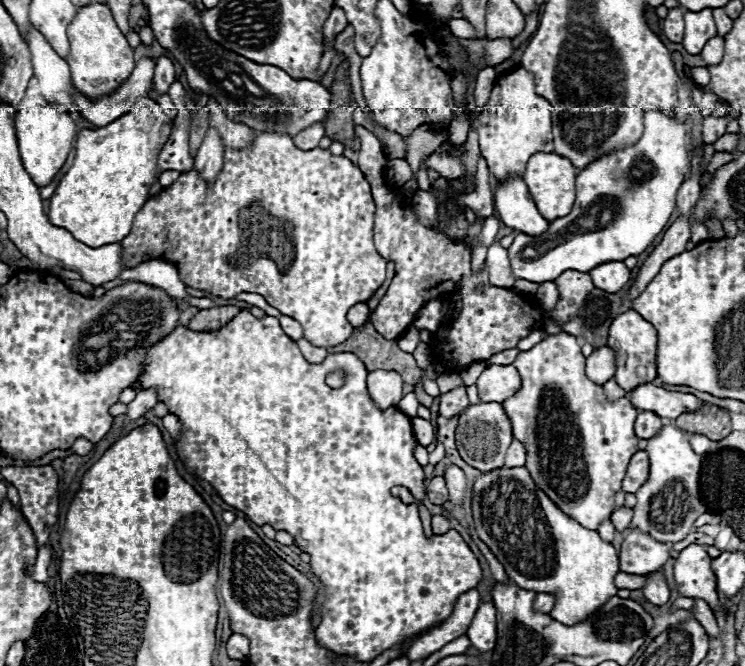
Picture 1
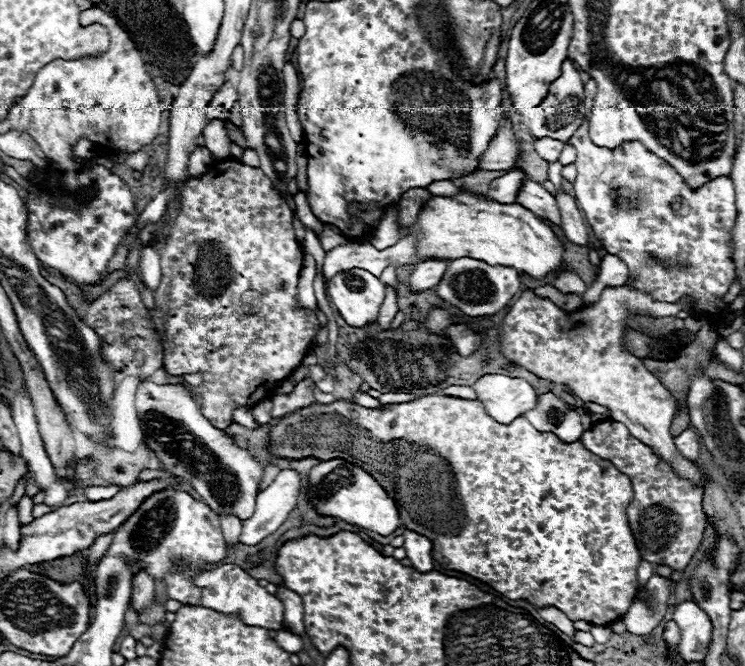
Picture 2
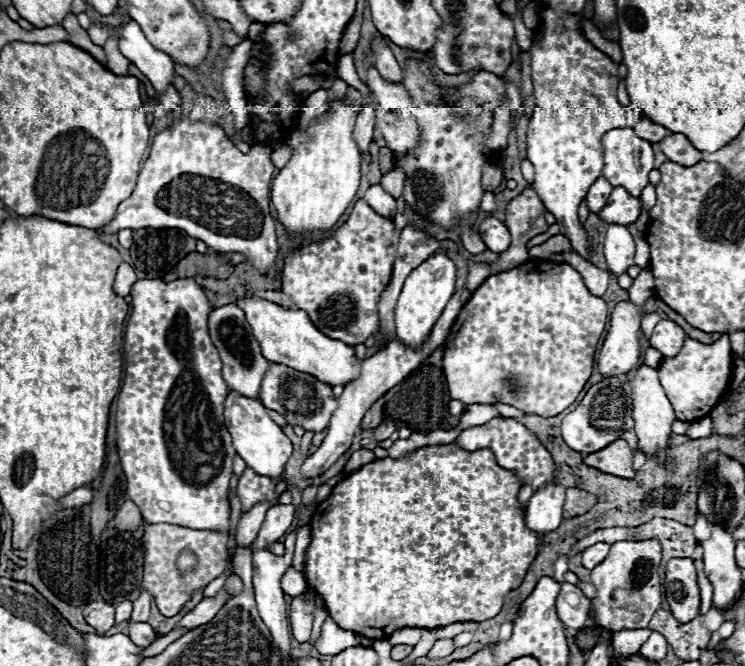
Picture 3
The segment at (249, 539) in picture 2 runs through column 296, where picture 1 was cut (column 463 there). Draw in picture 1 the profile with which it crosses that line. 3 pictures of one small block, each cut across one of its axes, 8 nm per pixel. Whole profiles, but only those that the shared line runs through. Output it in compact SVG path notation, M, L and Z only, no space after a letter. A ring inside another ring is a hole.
M448 466L444 472L446 478L446 486L450 492L450 502L452 504L462 504L462 498L466 494L466 476L458 466Z

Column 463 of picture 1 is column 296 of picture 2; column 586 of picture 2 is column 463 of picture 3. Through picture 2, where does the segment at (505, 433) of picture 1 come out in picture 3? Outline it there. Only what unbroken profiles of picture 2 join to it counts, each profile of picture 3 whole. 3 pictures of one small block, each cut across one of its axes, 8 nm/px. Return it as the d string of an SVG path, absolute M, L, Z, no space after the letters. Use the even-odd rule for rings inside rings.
M442 444L442 446L420 448L400 460L392 460L392 458L374 460L362 466L360 470L352 472L350 476L346 476L342 482L338 482L330 498L316 506L316 512L312 514L312 520L310 520L312 540L310 540L310 546L306 548L304 570L302 570L306 584L312 592L316 592L324 600L328 614L342 630L350 630L370 640L386 640L392 632L400 628L432 630L432 628L442 628L456 622L490 620L492 616L500 612L504 596L522 584L526 570L532 564L540 546L540 536L528 530L524 524L524 512L520 510L520 504L518 504L518 490L520 490L520 484L516 476L510 470L500 468L490 450L468 452L454 444Z

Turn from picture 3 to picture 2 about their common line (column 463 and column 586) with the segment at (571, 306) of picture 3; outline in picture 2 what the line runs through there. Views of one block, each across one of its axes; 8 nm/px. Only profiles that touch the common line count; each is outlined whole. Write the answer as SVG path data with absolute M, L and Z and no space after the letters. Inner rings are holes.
M620 286L616 290L606 288L596 304L566 316L550 300L540 300L530 290L524 290L502 320L502 354L540 378L566 384L566 388L580 400L606 406L614 414L616 422L622 422L632 436L650 446L654 454L670 464L680 478L686 478L694 486L704 488L706 476L696 468L694 462L686 460L678 452L674 436L670 434L670 424L678 408L676 400L660 384L660 380L650 370L646 370L640 358L622 350L622 336L628 314L676 316L686 308L688 298L682 298L676 304L654 302L650 296L630 290L628 286Z

